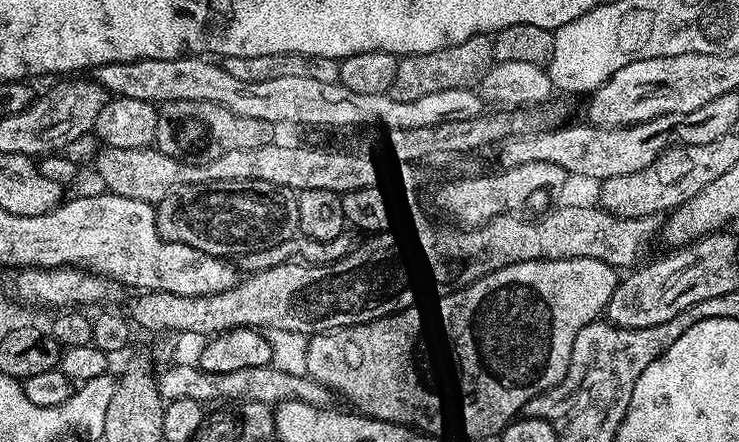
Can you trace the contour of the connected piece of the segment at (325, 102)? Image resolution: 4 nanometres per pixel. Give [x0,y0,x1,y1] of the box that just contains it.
[94,54,486,130]

